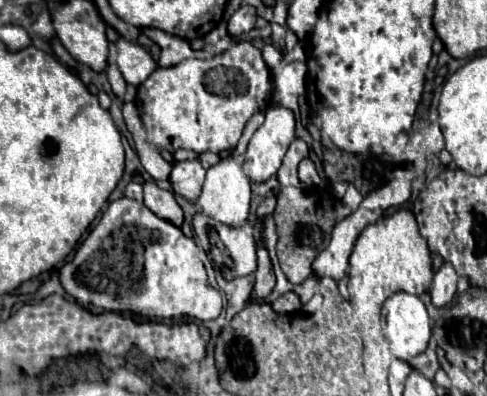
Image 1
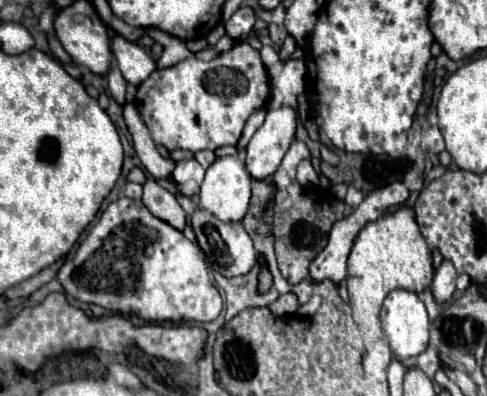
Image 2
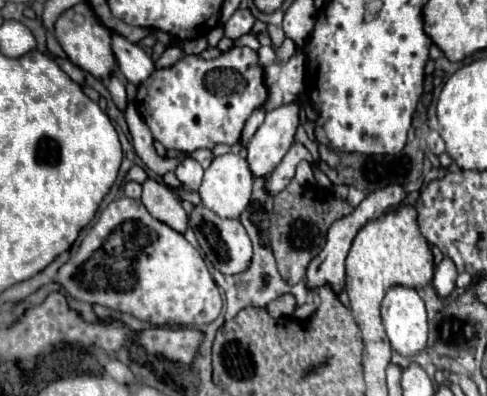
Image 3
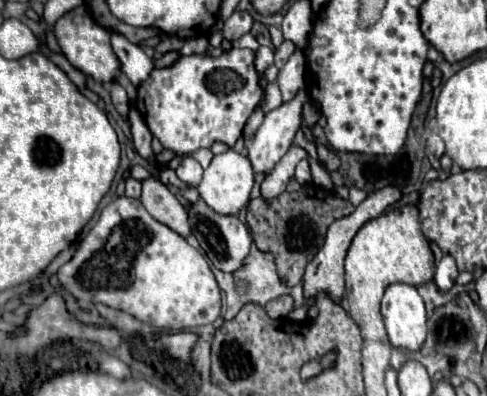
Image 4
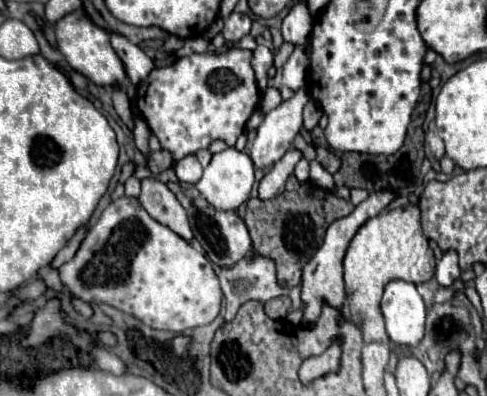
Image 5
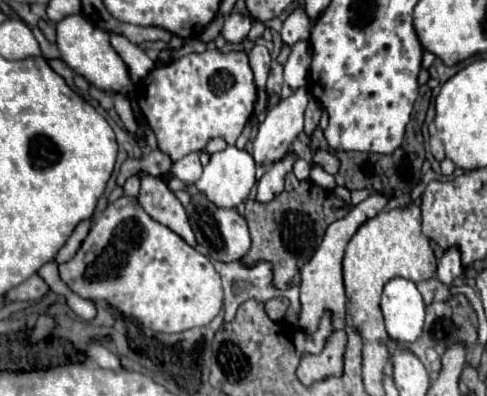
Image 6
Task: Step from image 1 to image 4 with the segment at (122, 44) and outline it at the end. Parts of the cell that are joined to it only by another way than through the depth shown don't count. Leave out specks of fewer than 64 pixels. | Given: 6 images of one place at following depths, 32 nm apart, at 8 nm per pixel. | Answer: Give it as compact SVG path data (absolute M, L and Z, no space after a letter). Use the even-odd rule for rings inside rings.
M116 32L112 34L112 50L120 60L122 74L126 74L126 78L134 86L144 82L150 76L150 72L154 70L154 64L146 56L146 52L138 44L132 44L130 40L126 40L124 36L120 36Z

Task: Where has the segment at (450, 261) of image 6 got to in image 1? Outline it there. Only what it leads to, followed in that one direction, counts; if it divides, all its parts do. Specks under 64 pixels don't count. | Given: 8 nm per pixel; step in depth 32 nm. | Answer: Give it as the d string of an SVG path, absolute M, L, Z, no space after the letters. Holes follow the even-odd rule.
M442 264L442 268L434 274L432 286L428 288L432 304L436 308L448 306L456 296L456 288L458 288L458 274L450 264Z

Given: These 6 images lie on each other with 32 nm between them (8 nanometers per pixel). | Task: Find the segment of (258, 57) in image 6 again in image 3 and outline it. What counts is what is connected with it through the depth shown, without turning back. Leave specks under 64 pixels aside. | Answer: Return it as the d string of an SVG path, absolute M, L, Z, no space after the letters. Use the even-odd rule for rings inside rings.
M262 46L258 50L258 56L260 56L260 66L262 68L266 68L266 66L270 66L270 64L276 62L276 52L274 52L272 46Z

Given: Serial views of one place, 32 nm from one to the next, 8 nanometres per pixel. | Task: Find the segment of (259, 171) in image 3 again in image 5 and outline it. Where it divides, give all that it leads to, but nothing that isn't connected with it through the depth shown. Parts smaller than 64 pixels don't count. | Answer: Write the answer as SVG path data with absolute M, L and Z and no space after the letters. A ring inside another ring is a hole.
M300 88L290 100L264 116L250 148L250 158L258 170L270 170L292 146L294 136L302 130L302 108L306 102L308 92Z

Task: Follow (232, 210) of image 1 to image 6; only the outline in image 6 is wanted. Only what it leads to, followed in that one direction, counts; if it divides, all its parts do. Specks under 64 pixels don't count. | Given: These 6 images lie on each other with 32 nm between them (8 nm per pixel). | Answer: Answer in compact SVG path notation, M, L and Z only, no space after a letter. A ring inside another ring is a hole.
M228 146L212 154L196 188L218 208L238 208L254 186L254 160L246 150Z

